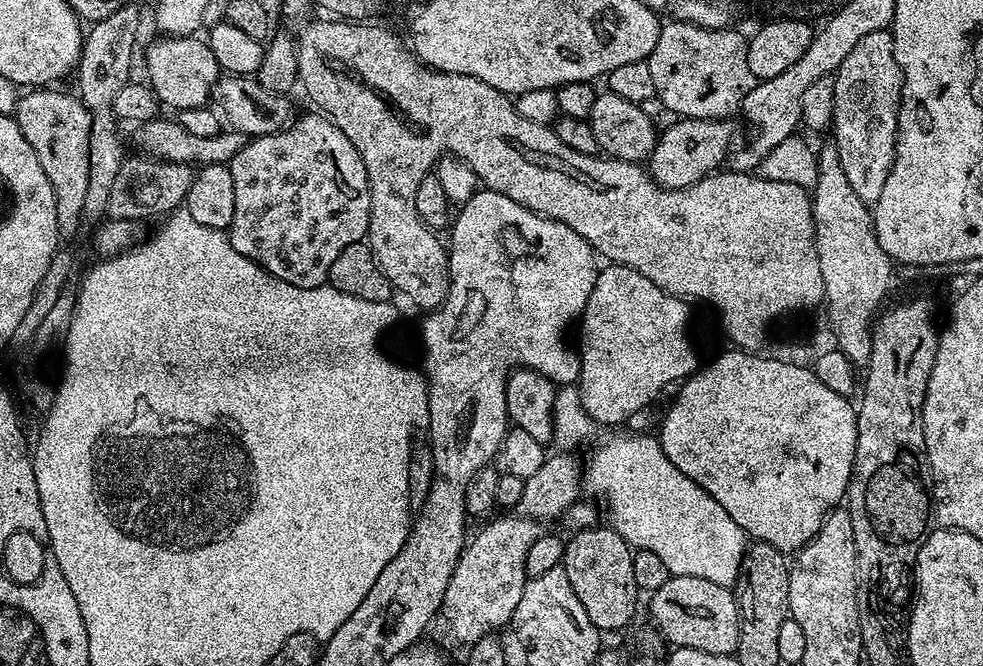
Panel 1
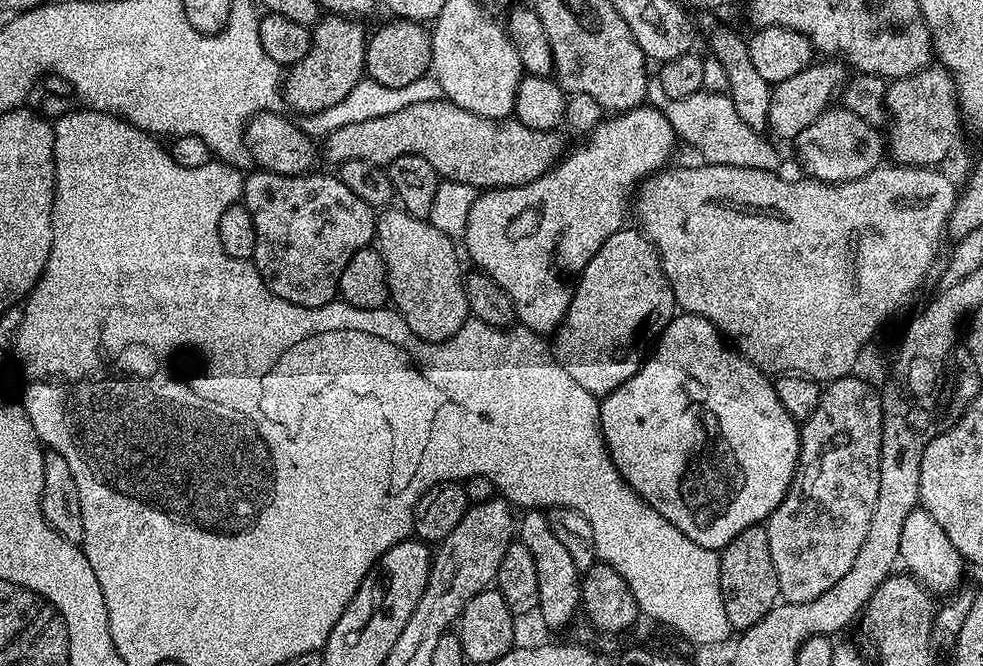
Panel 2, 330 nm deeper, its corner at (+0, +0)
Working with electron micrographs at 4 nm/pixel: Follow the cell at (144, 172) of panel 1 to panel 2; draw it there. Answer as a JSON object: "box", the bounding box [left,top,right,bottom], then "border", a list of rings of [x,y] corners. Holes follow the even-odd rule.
{"box":[282,14,368,114],"border":[[[328,14],[317,20],[311,29],[312,45],[306,58],[302,58],[298,63],[291,65],[282,80],[283,99],[294,111],[315,114],[326,110],[344,100],[346,94],[350,94],[350,90],[354,90],[354,86],[358,86],[358,82],[365,79],[364,59],[366,58],[368,42],[366,31],[364,32],[364,28],[360,24],[363,23],[359,19],[337,14]]]}

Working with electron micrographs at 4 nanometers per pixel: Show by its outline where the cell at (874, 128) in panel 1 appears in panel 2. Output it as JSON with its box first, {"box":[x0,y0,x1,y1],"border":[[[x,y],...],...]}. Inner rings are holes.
{"box":[886,66,962,166],"border":[[[929,66],[918,70],[913,76],[903,76],[888,84],[888,115],[890,123],[886,128],[886,152],[893,156],[900,166],[940,166],[952,152],[956,135],[962,128],[962,117],[956,102],[956,84],[952,75],[943,66]]]}

